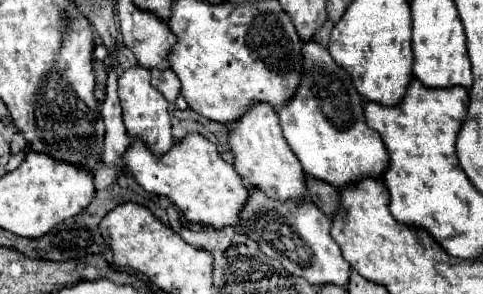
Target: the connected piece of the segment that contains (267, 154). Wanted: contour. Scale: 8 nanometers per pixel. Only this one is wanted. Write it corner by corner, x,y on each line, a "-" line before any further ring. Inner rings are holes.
265,102
251,104
251,108
245,110
241,120
233,122
227,136
227,146
233,154
233,166
237,174
243,178
247,186
257,186
267,196
277,200
299,202
305,198
305,172
301,168
301,162
285,142
279,118
271,106
267,106

